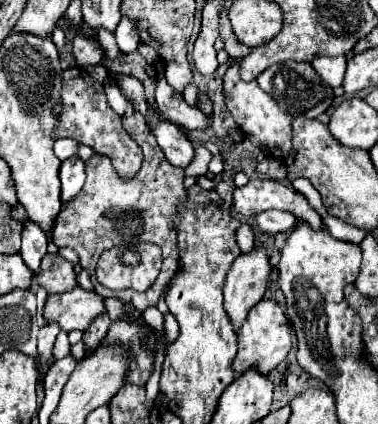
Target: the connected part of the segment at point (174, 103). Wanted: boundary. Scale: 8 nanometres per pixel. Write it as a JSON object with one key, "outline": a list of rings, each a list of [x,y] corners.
{"outline":[[[160,62],[158,66],[160,70],[160,78],[158,78],[158,88],[156,88],[156,102],[158,102],[158,108],[162,110],[162,114],[174,122],[174,124],[182,124],[190,130],[206,130],[210,124],[208,124],[208,118],[202,110],[186,104],[186,100],[182,98],[180,92],[176,92],[164,78],[164,64]]]}

